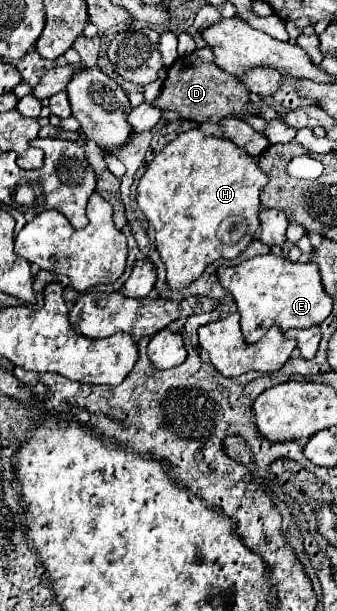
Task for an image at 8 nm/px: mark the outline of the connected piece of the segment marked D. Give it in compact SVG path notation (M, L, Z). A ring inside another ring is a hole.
M209 47L195 49L193 53L179 57L167 71L167 79L163 83L161 95L153 101L155 107L167 113L175 113L181 119L189 119L195 123L215 123L219 125L227 117L245 119L255 117L249 111L249 89L239 83L239 79L223 73L213 59L213 51Z

